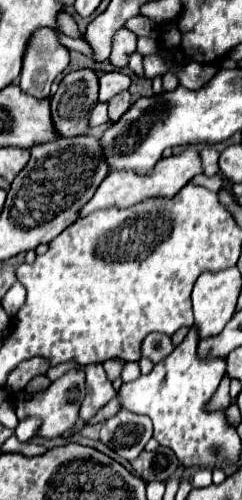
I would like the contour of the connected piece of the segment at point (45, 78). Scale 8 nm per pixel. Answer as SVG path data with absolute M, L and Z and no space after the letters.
M40 27L34 37L42 41L42 53L26 53L20 73L20 89L32 97L50 97L50 85L58 73L62 73L70 63L70 51L58 41L58 31L50 27Z

